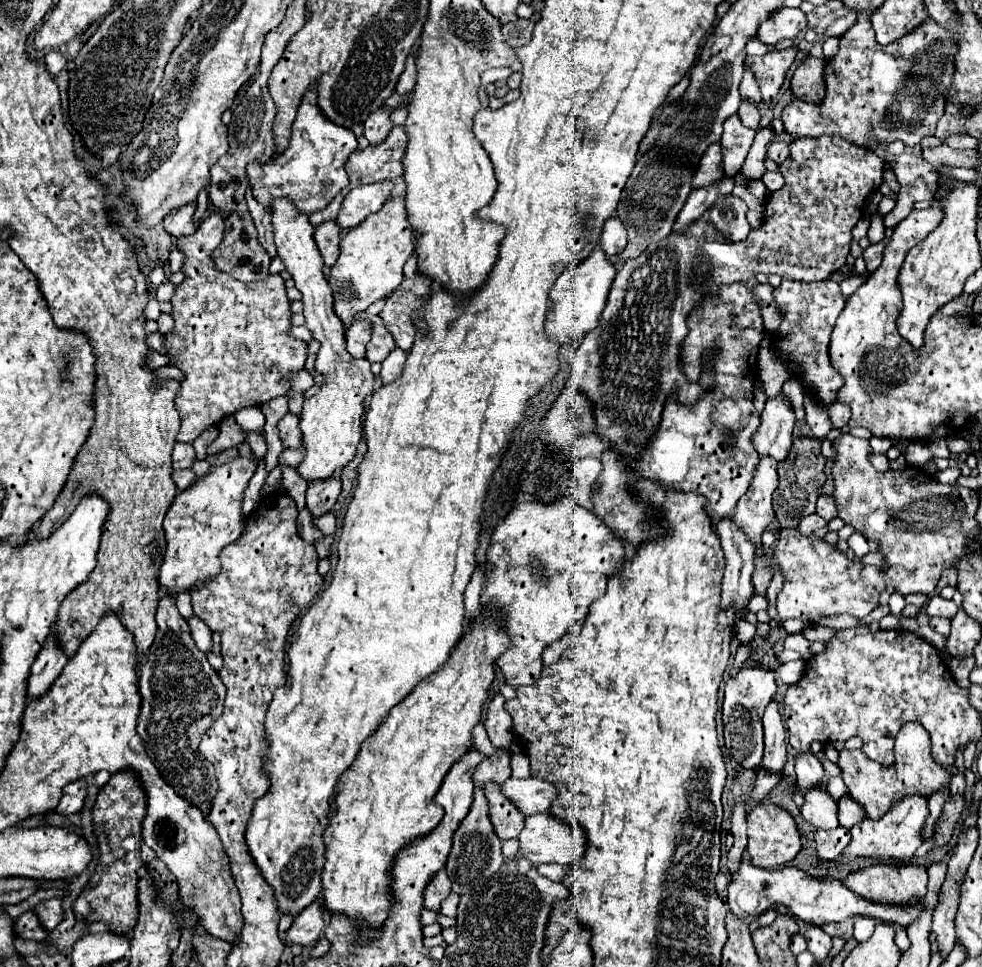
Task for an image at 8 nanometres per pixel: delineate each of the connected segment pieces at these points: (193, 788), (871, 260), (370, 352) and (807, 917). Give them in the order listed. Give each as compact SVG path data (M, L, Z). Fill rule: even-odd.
M161 597L157 607L157 637L151 645L149 653L145 655L145 661L141 663L141 677L139 677L139 693L141 693L141 713L137 719L137 733L143 739L143 745L147 749L147 755L151 757L153 765L159 769L161 777L175 789L177 795L181 795L185 801L189 801L195 807L205 807L205 811L211 807L219 785L215 777L215 769L209 761L205 761L199 753L201 737L207 733L207 729L213 725L217 717L223 713L225 703L225 685L219 677L219 673L209 665L207 655L201 653L191 637L187 621L179 615L175 601L169 601L169 597Z
M883 239L883 241L871 245L871 247L867 247L867 249L863 251L863 259L865 259L865 265L867 265L867 271L869 271L869 273L873 273L873 271L881 265L881 263L879 263L879 257L883 255L885 245L887 245L887 239Z
M377 301L367 310L355 315L357 321L368 320L372 325L372 337L371 341L367 343L367 357L365 357L369 363L383 363L383 359L395 349L395 341L393 341L391 333L387 331L383 319L379 317L379 313L382 311L380 304L382 304L381 301Z
M745 857L739 863L739 869L731 873L731 881L727 887L727 905L733 915L737 917L759 917L767 909L775 905L785 905L793 911L793 915L809 925L823 925L831 921L845 921L849 917L865 915L875 917L885 923L907 927L913 917L917 917L917 909L921 905L915 905L913 909L885 909L885 905L873 905L873 901L861 901L861 897L853 895L845 885L839 881L819 881L813 879L809 873L785 865L783 869L757 869L751 865L751 861Z

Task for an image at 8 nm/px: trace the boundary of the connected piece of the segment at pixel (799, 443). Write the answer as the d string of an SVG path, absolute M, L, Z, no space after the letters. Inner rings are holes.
M799 437L783 463L777 467L779 486L773 493L773 503L779 527L795 527L801 518L815 513L819 487L825 483L825 457L821 455L821 441L813 437Z

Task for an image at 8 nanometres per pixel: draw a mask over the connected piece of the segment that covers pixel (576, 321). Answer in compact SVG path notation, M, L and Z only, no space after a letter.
M595 249L581 265L563 273L555 281L549 293L549 305L547 305L547 317L545 317L547 337L559 343L561 347L573 341L583 341L583 337L589 331L593 331L599 323L601 309L605 309L615 273L617 273L615 265L609 265L609 259L605 253L601 253L601 249Z

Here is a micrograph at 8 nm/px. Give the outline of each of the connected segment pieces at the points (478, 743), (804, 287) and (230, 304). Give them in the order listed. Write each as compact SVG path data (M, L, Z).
M479 721L479 723L477 723L477 727L473 729L473 747L475 747L475 749L479 749L479 751L483 751L485 755L493 755L493 753L495 753L493 745L491 745L491 741L489 741L487 733L485 733L483 721Z
M783 279L781 285L773 291L773 299L777 309L781 311L781 325L771 335L771 351L783 365L795 365L795 373L805 379L805 385L813 391L809 395L819 405L827 407L829 403L835 403L835 391L843 385L843 377L833 369L829 361L829 337L835 319L845 307L845 297L841 295L839 283L831 279L815 283Z
M211 213L201 221L193 235L177 239L177 249L185 255L185 263L181 267L185 279L175 287L171 297L171 317L175 327L165 335L165 353L169 355L169 363L183 373L181 389L175 397L175 409L181 419L177 433L179 443L193 443L205 429L217 425L225 415L233 415L243 407L261 407L275 397L287 395L291 389L291 375L301 371L307 359L307 343L289 335L291 305L285 281L279 275L269 275L263 283L245 285L233 277L225 277L225 273L217 273L217 269L213 269L213 261L209 261L209 253L221 243L221 237L221 213Z

